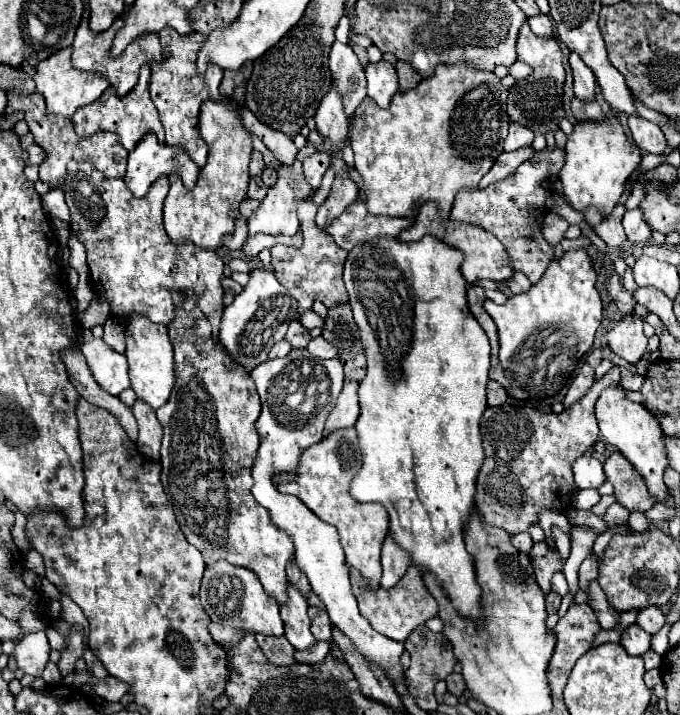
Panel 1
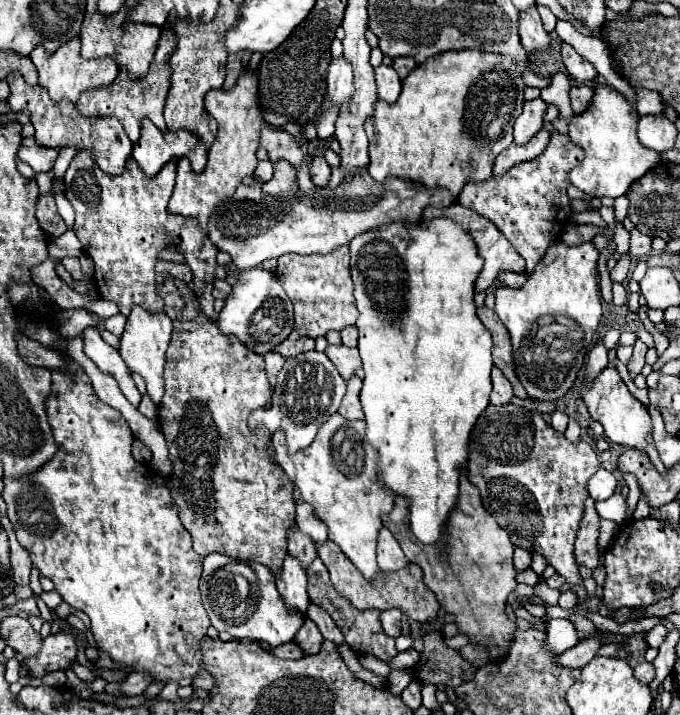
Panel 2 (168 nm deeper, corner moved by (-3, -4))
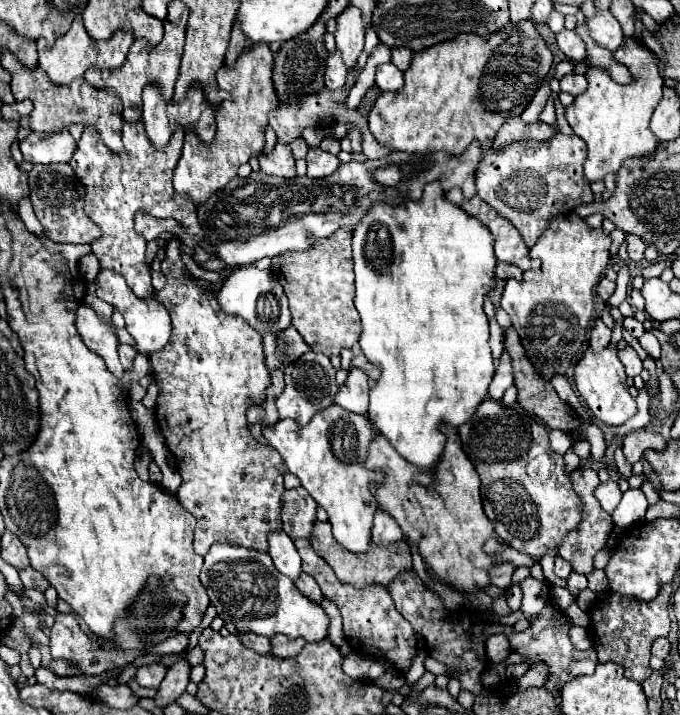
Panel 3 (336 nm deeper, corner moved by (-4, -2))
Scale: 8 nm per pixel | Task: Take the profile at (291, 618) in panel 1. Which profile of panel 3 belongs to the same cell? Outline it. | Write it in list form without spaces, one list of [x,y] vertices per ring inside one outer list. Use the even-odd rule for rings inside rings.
[[[269,531],[269,549],[267,553],[271,555],[275,567],[287,575],[289,579],[297,579],[301,573],[301,557],[291,541],[291,537],[285,531]]]

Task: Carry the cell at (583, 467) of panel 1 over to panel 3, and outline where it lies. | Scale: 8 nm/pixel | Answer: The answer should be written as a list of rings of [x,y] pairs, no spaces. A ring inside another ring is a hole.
[[[607,481],[607,483],[601,483],[597,489],[595,489],[595,497],[599,499],[601,507],[611,515],[611,511],[615,511],[615,507],[619,505],[619,499],[621,499],[621,489],[615,481]]]

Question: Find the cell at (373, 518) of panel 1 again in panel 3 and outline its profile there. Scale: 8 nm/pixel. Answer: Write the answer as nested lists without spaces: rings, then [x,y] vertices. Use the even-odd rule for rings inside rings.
[[[331,405],[307,427],[299,427],[293,419],[281,419],[273,425],[263,425],[263,437],[281,453],[289,471],[301,479],[301,485],[323,507],[333,525],[333,537],[353,553],[365,553],[371,539],[373,513],[377,501],[369,489],[369,483],[381,483],[383,475],[369,471],[363,463],[367,459],[367,447],[375,437],[375,431],[365,415],[351,413],[339,405]]]

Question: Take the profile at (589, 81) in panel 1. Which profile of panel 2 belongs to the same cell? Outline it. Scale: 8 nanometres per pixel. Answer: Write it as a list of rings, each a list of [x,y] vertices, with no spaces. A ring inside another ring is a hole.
[[[562,43],[562,61],[564,61],[568,73],[572,75],[572,79],[576,83],[588,83],[590,85],[598,77],[592,63],[588,63],[584,57],[580,57],[576,53],[576,49],[572,45],[568,45],[568,43]]]

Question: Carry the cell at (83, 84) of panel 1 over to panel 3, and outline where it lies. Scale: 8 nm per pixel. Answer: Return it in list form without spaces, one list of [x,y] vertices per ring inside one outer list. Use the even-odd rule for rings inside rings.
[[[77,15],[73,19],[71,29],[65,35],[57,37],[55,43],[49,49],[47,49],[47,41],[45,39],[39,39],[37,41],[39,67],[51,77],[53,83],[67,85],[75,77],[83,77],[83,73],[89,67],[99,67],[99,69],[115,69],[115,67],[121,67],[123,61],[125,61],[125,57],[127,57],[127,51],[129,51],[131,43],[133,43],[131,35],[111,35],[111,39],[107,39],[107,43],[95,43],[95,39],[89,39],[87,29],[83,27],[81,15]]]

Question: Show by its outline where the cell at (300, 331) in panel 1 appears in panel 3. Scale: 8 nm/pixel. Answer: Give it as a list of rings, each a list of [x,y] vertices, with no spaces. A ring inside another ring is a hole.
[[[287,327],[285,331],[271,333],[263,337],[265,341],[265,357],[267,357],[267,369],[285,369],[287,363],[293,363],[299,359],[299,355],[307,353],[309,347],[303,341],[303,337],[295,331],[295,327]]]

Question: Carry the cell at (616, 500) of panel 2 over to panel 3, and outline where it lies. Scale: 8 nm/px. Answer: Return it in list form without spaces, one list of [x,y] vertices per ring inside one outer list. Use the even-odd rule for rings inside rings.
[[[629,489],[627,493],[623,493],[623,499],[613,513],[613,523],[617,527],[623,527],[623,529],[631,527],[631,525],[643,521],[647,507],[649,507],[649,503],[647,503],[643,491],[641,489]]]

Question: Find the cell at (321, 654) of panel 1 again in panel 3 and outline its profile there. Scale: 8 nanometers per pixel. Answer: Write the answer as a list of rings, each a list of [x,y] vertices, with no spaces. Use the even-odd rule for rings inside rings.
[[[247,631],[247,635],[239,635],[239,639],[243,643],[247,643],[249,649],[261,653],[261,655],[267,655],[271,651],[269,647],[269,639],[267,637],[261,637],[261,635],[251,635],[251,631]]]

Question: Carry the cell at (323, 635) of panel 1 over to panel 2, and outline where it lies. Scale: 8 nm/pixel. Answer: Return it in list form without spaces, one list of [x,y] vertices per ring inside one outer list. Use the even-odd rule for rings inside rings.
[[[306,617],[304,625],[302,625],[302,629],[296,633],[296,639],[294,639],[294,641],[296,641],[306,653],[312,655],[312,653],[318,653],[318,649],[322,647],[324,637],[322,637],[320,629],[316,627],[316,623]]]

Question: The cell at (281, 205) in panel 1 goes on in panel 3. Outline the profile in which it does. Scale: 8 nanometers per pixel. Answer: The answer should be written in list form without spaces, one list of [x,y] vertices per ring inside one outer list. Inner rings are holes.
[[[277,141],[271,153],[261,153],[259,165],[261,165],[261,171],[269,175],[279,175],[285,179],[295,177],[295,157],[291,155],[291,147],[287,143]]]

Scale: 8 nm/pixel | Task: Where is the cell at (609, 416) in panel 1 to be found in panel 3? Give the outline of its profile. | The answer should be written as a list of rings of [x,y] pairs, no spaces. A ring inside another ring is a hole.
[[[613,345],[605,347],[603,351],[595,353],[591,351],[591,347],[583,353],[583,359],[579,361],[579,365],[573,371],[573,379],[575,379],[575,387],[581,395],[581,399],[587,403],[587,407],[591,409],[591,413],[609,423],[609,425],[621,425],[621,421],[631,419],[637,413],[637,405],[635,399],[629,395],[629,387],[625,383],[625,367],[623,363],[617,359],[617,349]]]

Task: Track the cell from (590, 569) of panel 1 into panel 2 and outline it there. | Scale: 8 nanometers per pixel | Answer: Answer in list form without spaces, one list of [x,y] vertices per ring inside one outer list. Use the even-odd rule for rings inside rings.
[[[586,499],[584,503],[584,517],[582,517],[582,525],[578,529],[576,535],[576,549],[574,555],[576,559],[582,559],[582,563],[590,569],[598,567],[598,521],[600,515],[594,509],[594,499]]]

